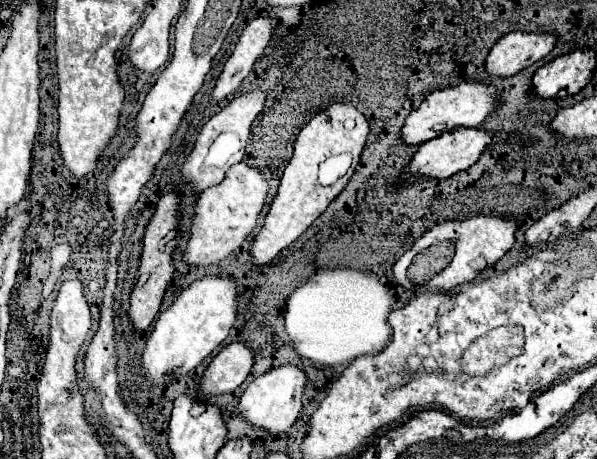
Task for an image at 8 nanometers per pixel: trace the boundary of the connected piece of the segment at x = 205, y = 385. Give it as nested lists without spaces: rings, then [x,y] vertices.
[[[245,344],[225,346],[207,366],[203,376],[197,380],[197,392],[205,396],[217,396],[233,392],[249,376],[253,366],[253,352]]]

